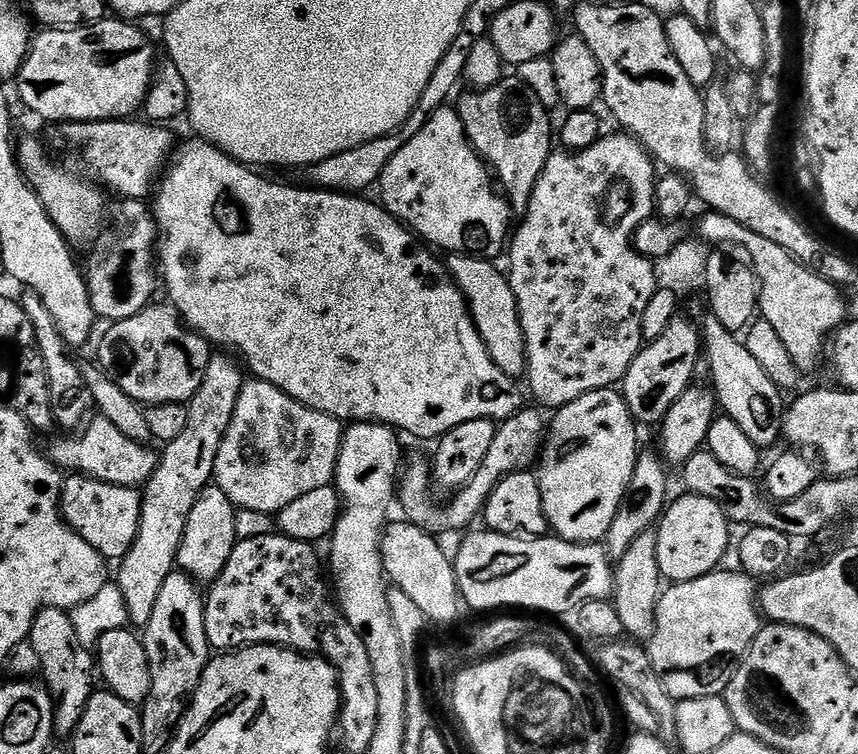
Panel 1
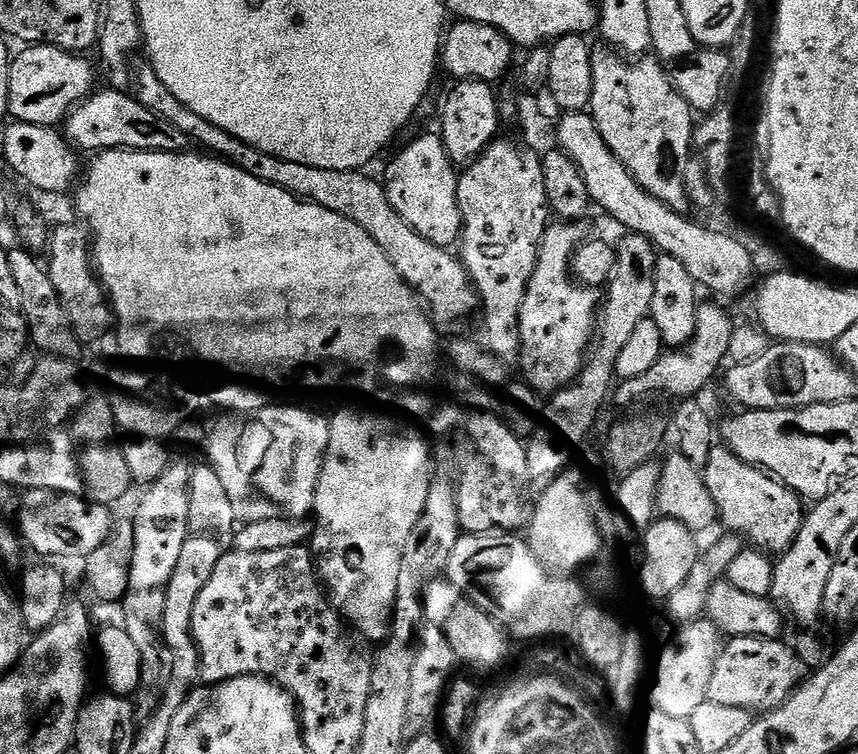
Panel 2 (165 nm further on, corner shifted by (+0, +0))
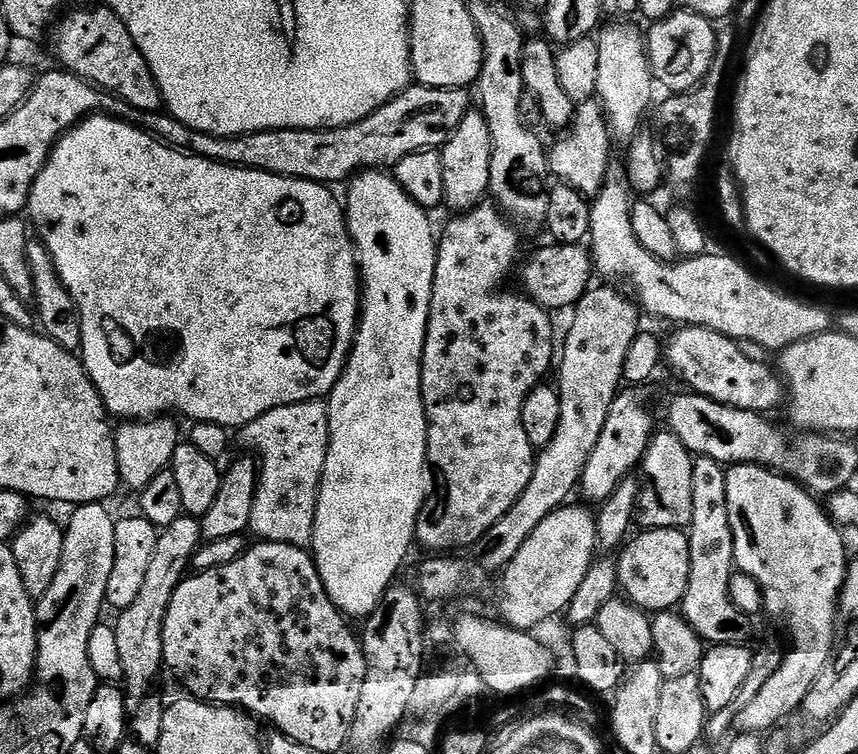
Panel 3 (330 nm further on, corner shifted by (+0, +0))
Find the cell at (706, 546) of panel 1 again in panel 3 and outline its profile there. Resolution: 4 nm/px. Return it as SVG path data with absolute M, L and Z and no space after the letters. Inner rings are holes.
M679 528L637 531L623 545L616 565L619 591L630 603L649 614L675 609L683 601L686 586L690 582L690 542L687 531Z

